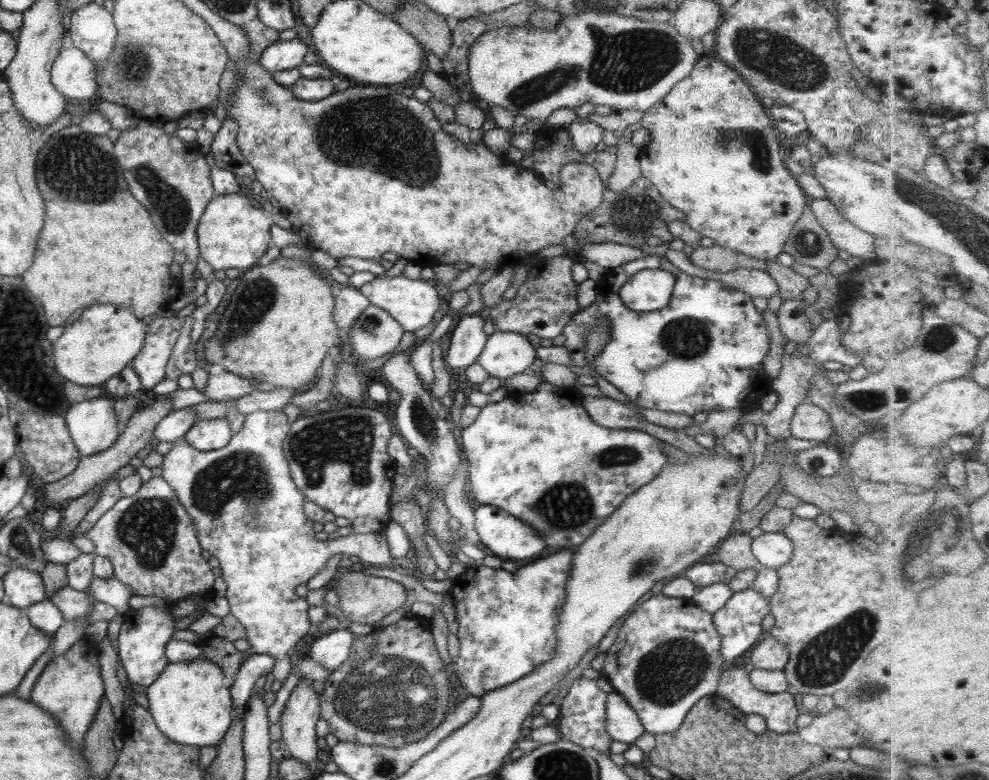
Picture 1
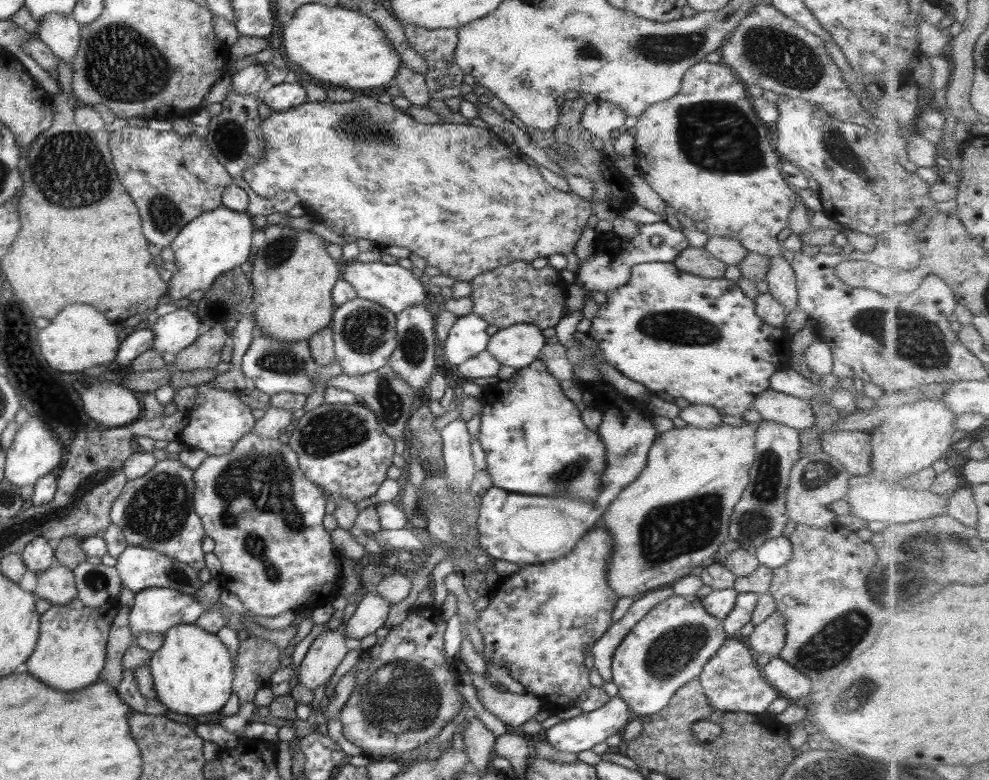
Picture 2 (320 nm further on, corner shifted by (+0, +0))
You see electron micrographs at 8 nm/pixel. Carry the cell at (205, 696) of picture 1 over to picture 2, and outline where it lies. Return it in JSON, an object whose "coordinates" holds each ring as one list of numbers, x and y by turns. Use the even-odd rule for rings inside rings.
{"coordinates":[[194,623,176,624,163,634,161,646,152,652,148,667,156,700,169,711,190,717,217,712,232,692,232,667,228,650,218,639]]}

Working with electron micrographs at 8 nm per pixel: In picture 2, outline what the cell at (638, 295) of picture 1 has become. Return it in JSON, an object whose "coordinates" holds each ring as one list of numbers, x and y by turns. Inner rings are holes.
{"coordinates":[[658,221,650,224,637,224,632,235,615,235,613,232,600,236,595,249,587,259,578,262,577,270,574,272,575,280,566,284,566,297,562,314,570,314,583,308,583,300,593,296,593,292,606,294,607,291,619,288,629,280,630,268,634,264,644,262,672,263,675,257,688,246,687,239,682,231,672,227,669,222],[651,236,661,236,661,246,651,246]]}

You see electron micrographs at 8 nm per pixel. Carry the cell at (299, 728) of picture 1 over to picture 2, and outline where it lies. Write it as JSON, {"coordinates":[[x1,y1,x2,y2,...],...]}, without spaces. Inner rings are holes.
{"coordinates":[[320,630,314,633,312,642,298,665,297,682,312,691,325,686,350,646,342,630]]}

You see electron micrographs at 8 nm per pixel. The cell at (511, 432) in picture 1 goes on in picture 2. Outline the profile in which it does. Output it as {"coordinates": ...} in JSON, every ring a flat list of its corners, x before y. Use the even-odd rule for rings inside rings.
{"coordinates":[[535,359,531,364,520,368,510,380,483,385,479,401,481,416,478,440,485,455,485,471,493,486,517,494,575,496,587,502,596,499,601,474,606,466,603,443,597,437,597,432,589,432,581,424,579,410,563,395,559,381,547,372,540,360]]}

